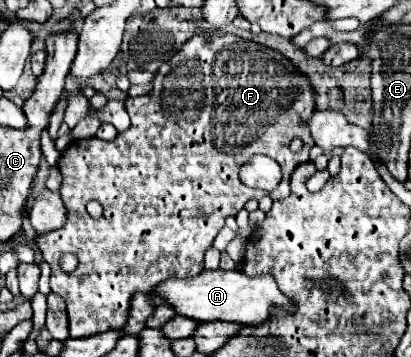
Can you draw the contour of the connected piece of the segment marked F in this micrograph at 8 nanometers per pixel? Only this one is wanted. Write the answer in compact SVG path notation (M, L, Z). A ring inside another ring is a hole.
M203 33L203 35L195 35L191 37L179 53L173 55L171 61L163 63L155 75L155 81L153 81L153 89L143 95L143 97L129 97L125 99L125 107L127 107L127 113L131 117L131 127L123 133L119 133L113 141L101 141L101 139L79 139L79 141L73 141L59 157L59 171L63 175L63 185L61 185L61 199L65 203L65 209L67 209L67 223L57 229L57 231L51 231L47 235L41 235L37 237L37 245L39 249L43 251L43 257L45 261L51 265L51 291L61 295L67 303L67 313L69 313L69 333L71 337L81 337L81 335L95 335L95 333L103 333L107 329L121 329L125 323L127 323L127 315L129 315L129 303L131 303L131 297L135 291L149 291L149 287L157 287L157 283L163 283L165 279L171 279L171 277L177 277L177 279L185 279L185 277L193 277L193 275L199 275L201 269L203 269L203 253L211 247L215 235L219 233L219 229L225 225L225 217L227 215L237 215L245 203L249 199L261 199L267 195L267 191L261 191L261 189L251 189L247 185L243 185L239 181L239 167L243 165L243 161L247 161L249 157L257 155L257 153L263 153L263 155L271 155L271 159L275 159L281 169L283 169L283 181L279 183L277 189L269 191L269 197L273 201L281 201L285 197L291 195L291 189L289 189L289 179L291 179L291 173L297 165L301 163L307 163L309 161L309 151L313 147L313 139L309 139L309 129L305 127L305 119L309 119L309 115L313 115L315 111L315 103L291 103L295 93L301 91L301 93L309 93L311 91L311 85L309 85L309 79L305 75L301 75L297 69L291 69L287 71L283 67L283 57L277 55L275 51L269 51L261 45L255 45L251 41L245 41L237 35L209 35L209 33ZM211 37L219 37L219 41L223 41L225 45L233 45L235 49L247 49L247 51L241 51L241 53L235 53L231 47L223 47L219 49L219 41L211 39ZM251 51L261 51L267 55L267 59L263 59L259 53L251 53ZM293 139L301 139L305 143L305 149L293 153L289 151L291 147L291 141ZM87 201L99 201L103 205L103 215L101 219L91 219L85 211L85 203ZM65 253L75 253L77 259L79 259L79 267L73 271L73 273L65 273L61 271L59 267L59 259L61 255Z

